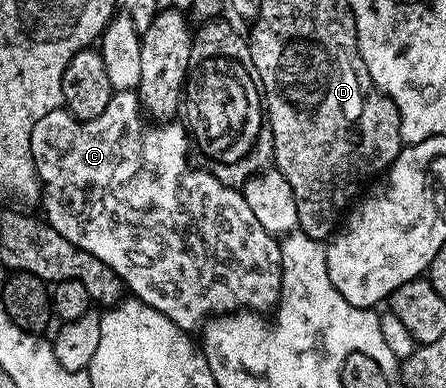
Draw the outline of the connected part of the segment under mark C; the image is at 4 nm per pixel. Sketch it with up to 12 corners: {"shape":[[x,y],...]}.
{"shape":[[138,92],[36,121],[45,222],[185,332],[282,294],[241,190]]}

